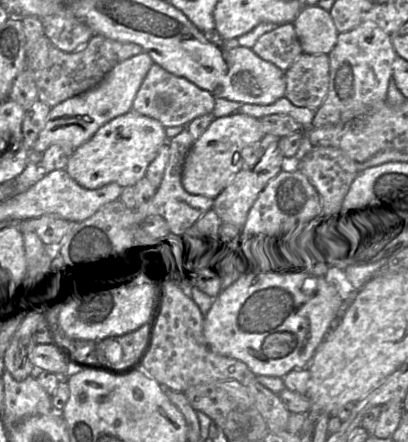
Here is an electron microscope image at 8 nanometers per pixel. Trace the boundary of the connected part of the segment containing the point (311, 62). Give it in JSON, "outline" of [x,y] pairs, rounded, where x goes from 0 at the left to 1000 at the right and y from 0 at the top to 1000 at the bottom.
{"outline":[[[740,120],[699,161],[703,222],[721,240],[775,249],[804,210],[806,129]]]}

